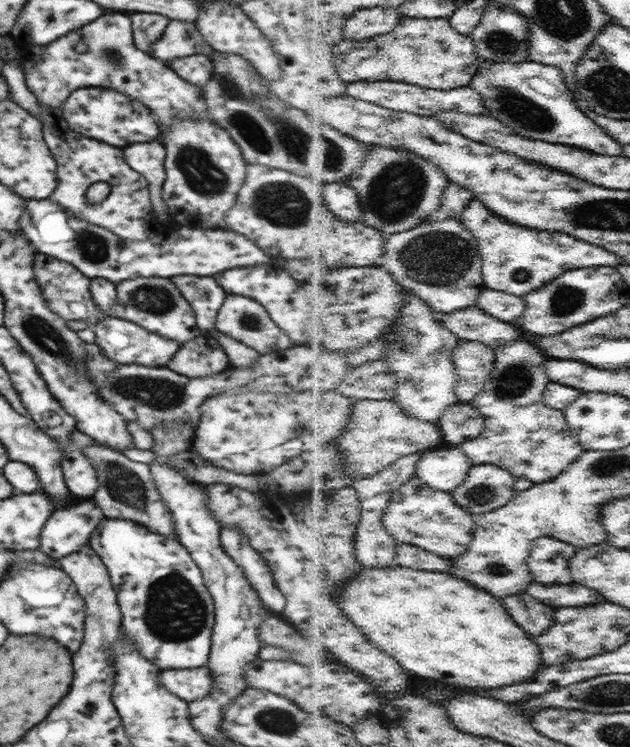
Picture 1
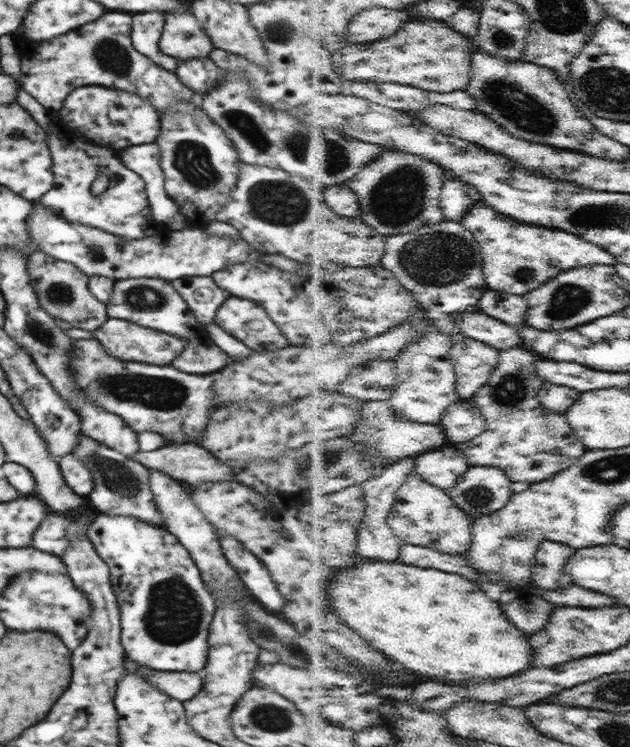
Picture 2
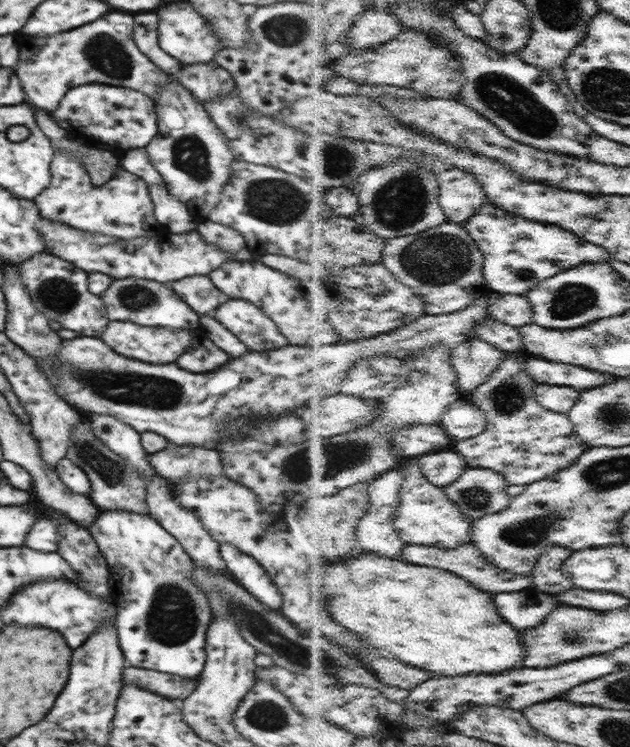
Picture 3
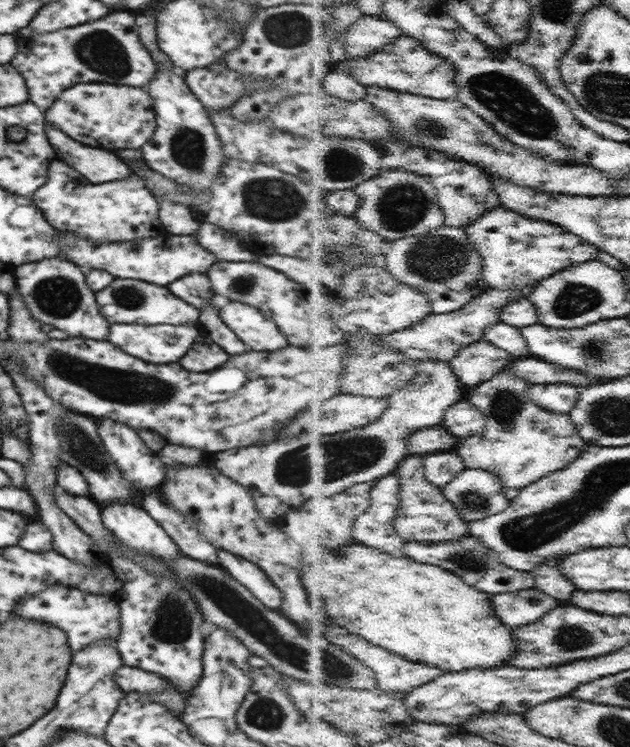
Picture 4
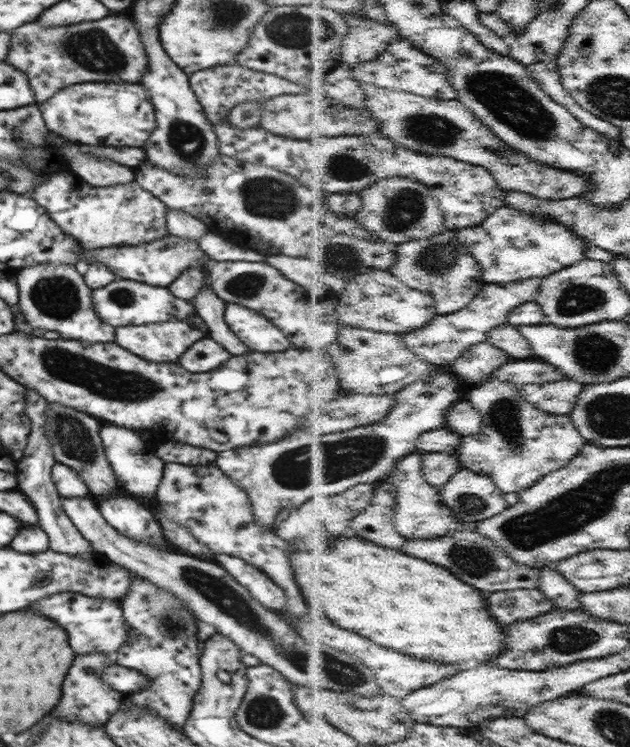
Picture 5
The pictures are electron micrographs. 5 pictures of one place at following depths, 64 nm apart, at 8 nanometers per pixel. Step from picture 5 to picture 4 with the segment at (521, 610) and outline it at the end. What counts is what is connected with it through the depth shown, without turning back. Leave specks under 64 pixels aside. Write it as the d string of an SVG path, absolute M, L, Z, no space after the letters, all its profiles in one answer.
M537 586L518 592L502 592L493 596L492 600L498 610L498 616L508 626L514 626L513 629L541 622L549 612L562 604L560 600Z

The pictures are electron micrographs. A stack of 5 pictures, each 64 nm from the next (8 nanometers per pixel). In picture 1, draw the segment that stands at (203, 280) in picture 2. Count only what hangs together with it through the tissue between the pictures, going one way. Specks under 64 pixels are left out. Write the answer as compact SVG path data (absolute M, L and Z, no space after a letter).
M182 275L174 276L171 281L192 307L201 332L216 339L219 331L215 325L216 312L222 306L227 292L212 277Z

